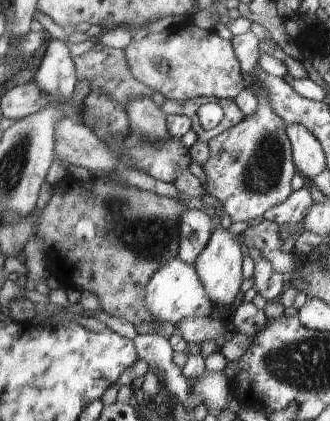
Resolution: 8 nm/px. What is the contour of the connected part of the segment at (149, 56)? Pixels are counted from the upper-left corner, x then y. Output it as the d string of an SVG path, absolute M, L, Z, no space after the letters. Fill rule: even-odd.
M190 21L169 26L161 32L149 32L141 40L133 39L123 52L133 78L153 91L161 92L166 99L181 101L215 97L233 101L245 89L231 41L219 37L214 30L203 30Z

